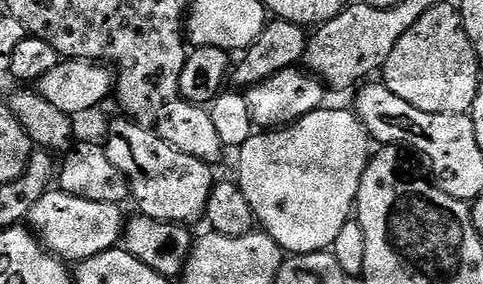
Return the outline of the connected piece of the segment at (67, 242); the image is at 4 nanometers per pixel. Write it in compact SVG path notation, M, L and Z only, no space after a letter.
M50 189L30 209L26 220L27 226L38 236L46 251L51 251L57 259L68 265L75 265L94 257L98 253L113 250L121 242L124 234L126 215L123 215L121 204L106 201L86 201L86 197L74 197L59 189Z

